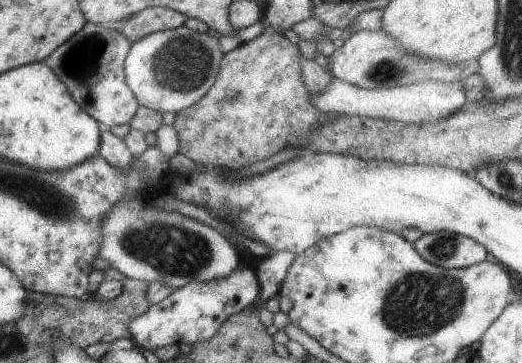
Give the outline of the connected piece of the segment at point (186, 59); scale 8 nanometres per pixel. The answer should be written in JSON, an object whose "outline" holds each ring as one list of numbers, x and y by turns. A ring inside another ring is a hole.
{"outline":[[184,25,153,32,132,44,124,61,125,81,137,97,139,106,177,113,205,97,217,79,224,55,219,39,208,33,197,33]]}

